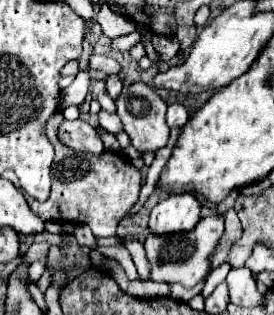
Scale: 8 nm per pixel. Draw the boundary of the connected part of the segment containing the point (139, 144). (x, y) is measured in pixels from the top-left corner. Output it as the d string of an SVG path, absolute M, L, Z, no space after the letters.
M134 82L128 86L124 86L118 102L116 102L116 114L120 116L122 124L124 124L124 132L130 136L132 146L138 152L156 152L158 148L166 146L168 136L170 136L170 128L166 124L166 102L144 82Z

